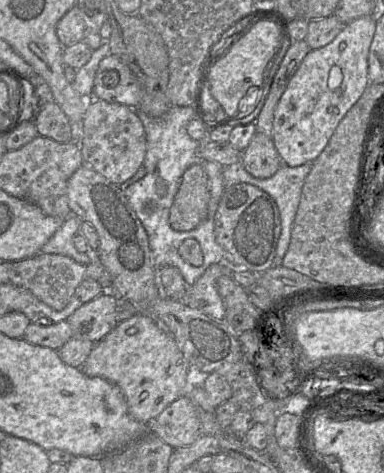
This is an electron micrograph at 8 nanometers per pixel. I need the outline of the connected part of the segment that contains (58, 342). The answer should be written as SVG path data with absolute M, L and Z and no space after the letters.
M63 320L48 326L30 323L22 338L31 344L49 347L57 351L72 337L69 323Z

